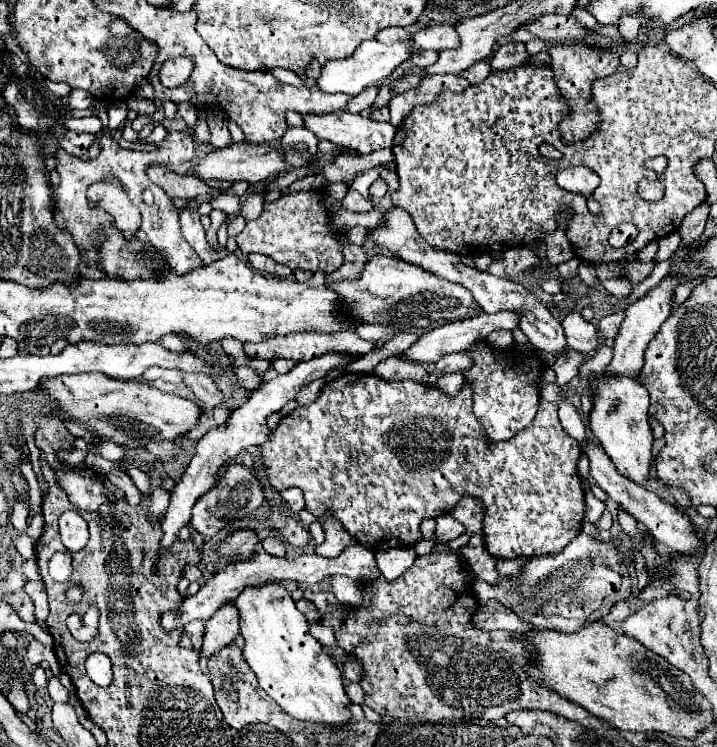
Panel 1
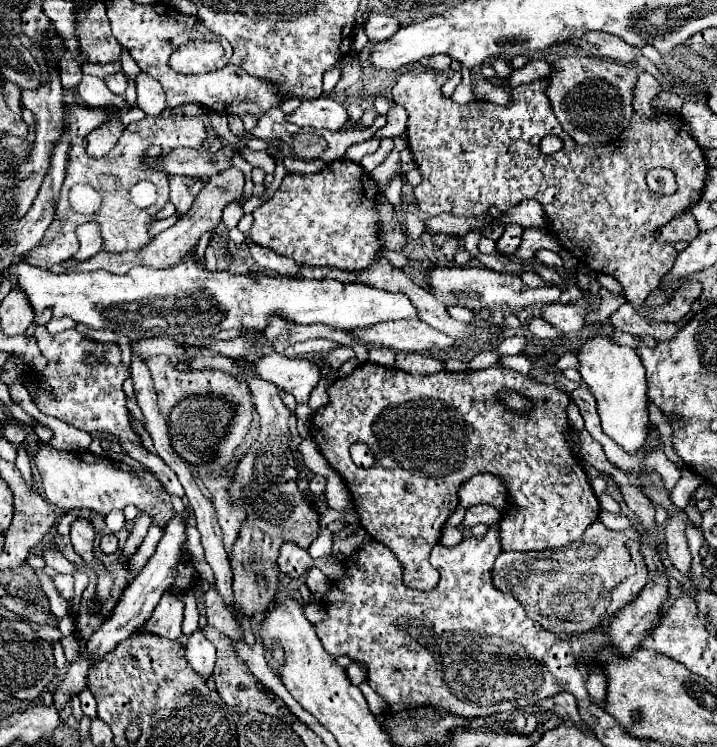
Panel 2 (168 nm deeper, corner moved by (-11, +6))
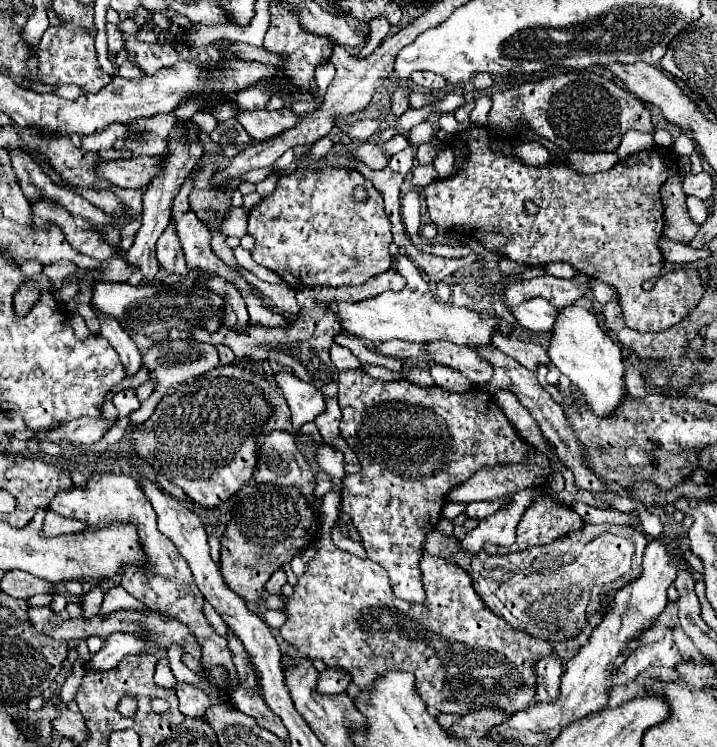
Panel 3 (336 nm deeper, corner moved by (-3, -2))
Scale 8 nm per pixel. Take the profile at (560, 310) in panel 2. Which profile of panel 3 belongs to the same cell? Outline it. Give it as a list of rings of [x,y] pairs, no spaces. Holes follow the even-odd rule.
[[[532,298],[510,312],[520,326],[532,330],[534,334],[550,334],[558,316],[558,310],[542,298]]]

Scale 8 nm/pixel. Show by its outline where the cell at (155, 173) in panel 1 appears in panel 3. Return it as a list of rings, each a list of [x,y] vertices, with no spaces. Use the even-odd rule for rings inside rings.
[[[170,222],[168,228],[164,230],[164,234],[160,236],[160,240],[156,244],[156,256],[158,256],[158,262],[162,268],[166,268],[170,272],[180,272],[182,276],[188,274],[180,242],[176,240],[176,224]]]

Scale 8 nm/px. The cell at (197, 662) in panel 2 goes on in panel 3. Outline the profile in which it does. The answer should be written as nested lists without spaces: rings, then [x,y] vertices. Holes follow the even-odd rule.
[[[176,682],[176,694],[180,700],[180,710],[186,716],[204,716],[204,712],[212,708],[212,704],[228,702],[226,694],[206,694],[190,682]]]

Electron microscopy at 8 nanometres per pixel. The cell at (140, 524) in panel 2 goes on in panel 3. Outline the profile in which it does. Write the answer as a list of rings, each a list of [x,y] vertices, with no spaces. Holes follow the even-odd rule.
[[[98,580],[98,582],[94,582],[92,590],[86,592],[86,594],[82,596],[82,600],[80,600],[80,606],[82,606],[82,612],[84,612],[86,618],[94,616],[94,614],[100,610],[102,596],[104,596],[104,590],[102,590],[102,584],[100,584],[100,580]]]

